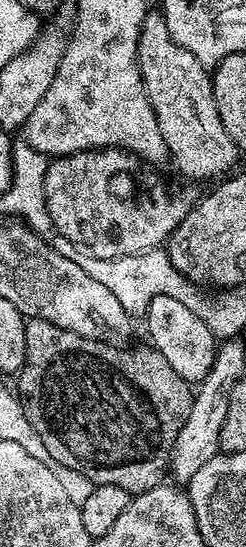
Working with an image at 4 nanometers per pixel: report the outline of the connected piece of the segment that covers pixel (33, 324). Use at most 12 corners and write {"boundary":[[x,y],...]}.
{"boundary":[[27,319],[24,416],[53,461],[160,486],[193,387],[154,347]]}

